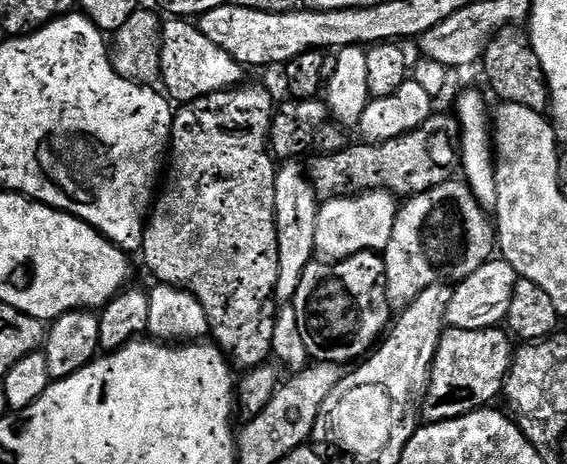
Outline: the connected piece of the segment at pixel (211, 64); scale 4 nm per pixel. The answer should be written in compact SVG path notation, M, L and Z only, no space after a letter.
M185 18L164 21L161 29L161 80L170 101L184 106L213 92L226 91L242 83L241 72L243 65L227 50L215 46L196 23Z

